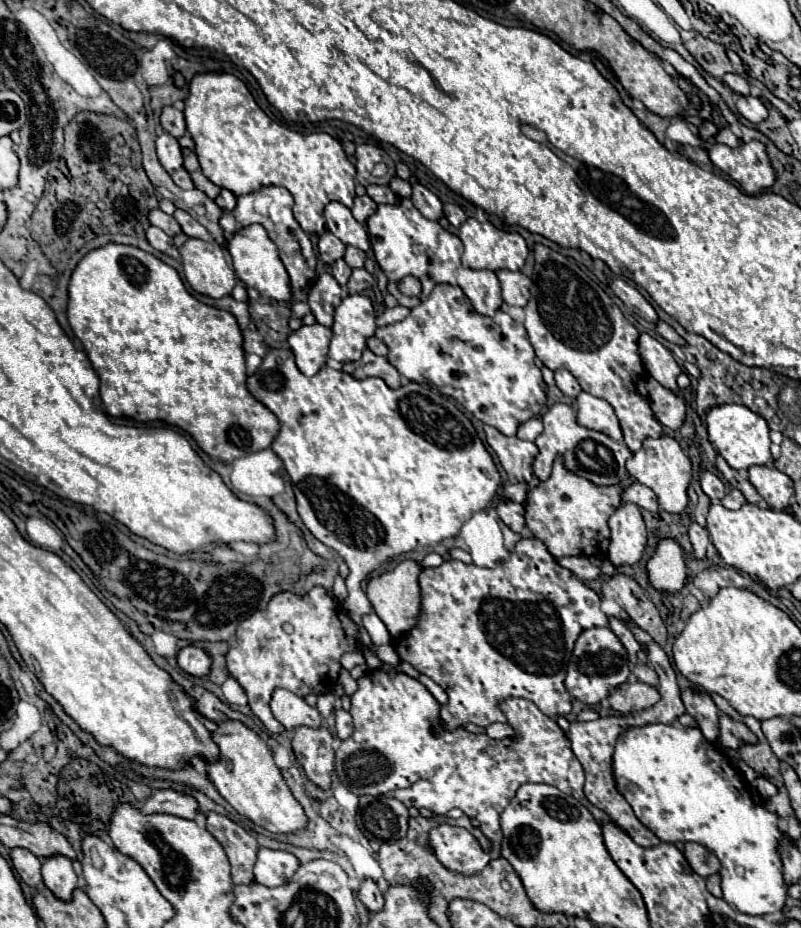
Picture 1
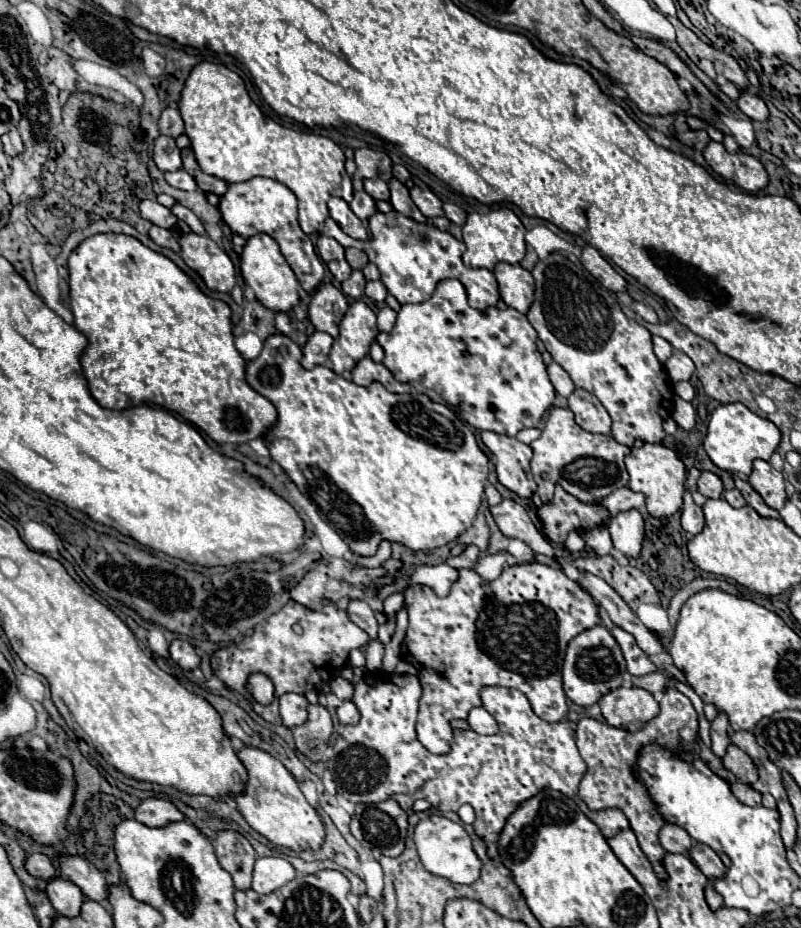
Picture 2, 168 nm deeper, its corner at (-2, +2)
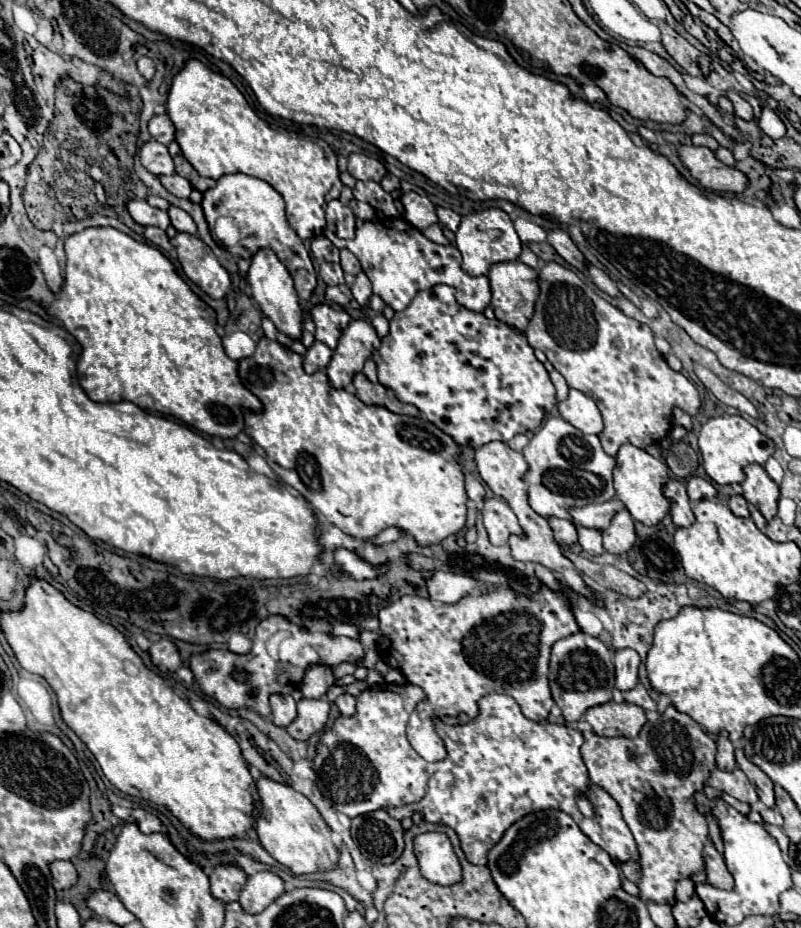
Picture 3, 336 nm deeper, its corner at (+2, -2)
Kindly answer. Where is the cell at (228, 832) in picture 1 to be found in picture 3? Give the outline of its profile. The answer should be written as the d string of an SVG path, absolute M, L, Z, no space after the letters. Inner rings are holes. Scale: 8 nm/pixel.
M225 865L217 867L209 879L211 879L211 895L221 903L231 903L239 899L247 875L235 865Z

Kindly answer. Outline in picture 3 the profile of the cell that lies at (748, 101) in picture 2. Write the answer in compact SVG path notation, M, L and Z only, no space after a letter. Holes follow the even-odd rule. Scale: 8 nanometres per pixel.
M727 91L725 95L727 95L727 99L731 99L737 117L741 117L741 119L745 119L745 121L751 121L751 119L753 119L753 109L751 109L751 105L749 105L739 93L735 93L735 91Z

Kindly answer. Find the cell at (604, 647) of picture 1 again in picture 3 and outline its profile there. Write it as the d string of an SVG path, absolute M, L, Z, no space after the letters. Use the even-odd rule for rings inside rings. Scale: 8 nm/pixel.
M583 631L569 635L565 639L559 639L551 647L549 687L551 687L553 701L559 705L565 721L569 723L579 721L589 707L611 701L611 691L615 687L613 653L607 649L603 641L589 637Z

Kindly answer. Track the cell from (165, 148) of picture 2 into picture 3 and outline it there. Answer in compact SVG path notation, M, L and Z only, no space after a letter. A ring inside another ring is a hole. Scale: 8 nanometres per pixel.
M157 141L145 143L139 149L139 159L141 159L141 165L153 175L173 175L175 173L173 159L171 159L167 147Z

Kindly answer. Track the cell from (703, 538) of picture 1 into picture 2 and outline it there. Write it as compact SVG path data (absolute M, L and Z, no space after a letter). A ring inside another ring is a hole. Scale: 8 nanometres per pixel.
M687 491L685 497L683 497L683 509L681 509L681 527L691 533L691 535L697 535L703 531L705 527L705 519L703 519L703 511L701 507L697 507L691 499L691 493Z

